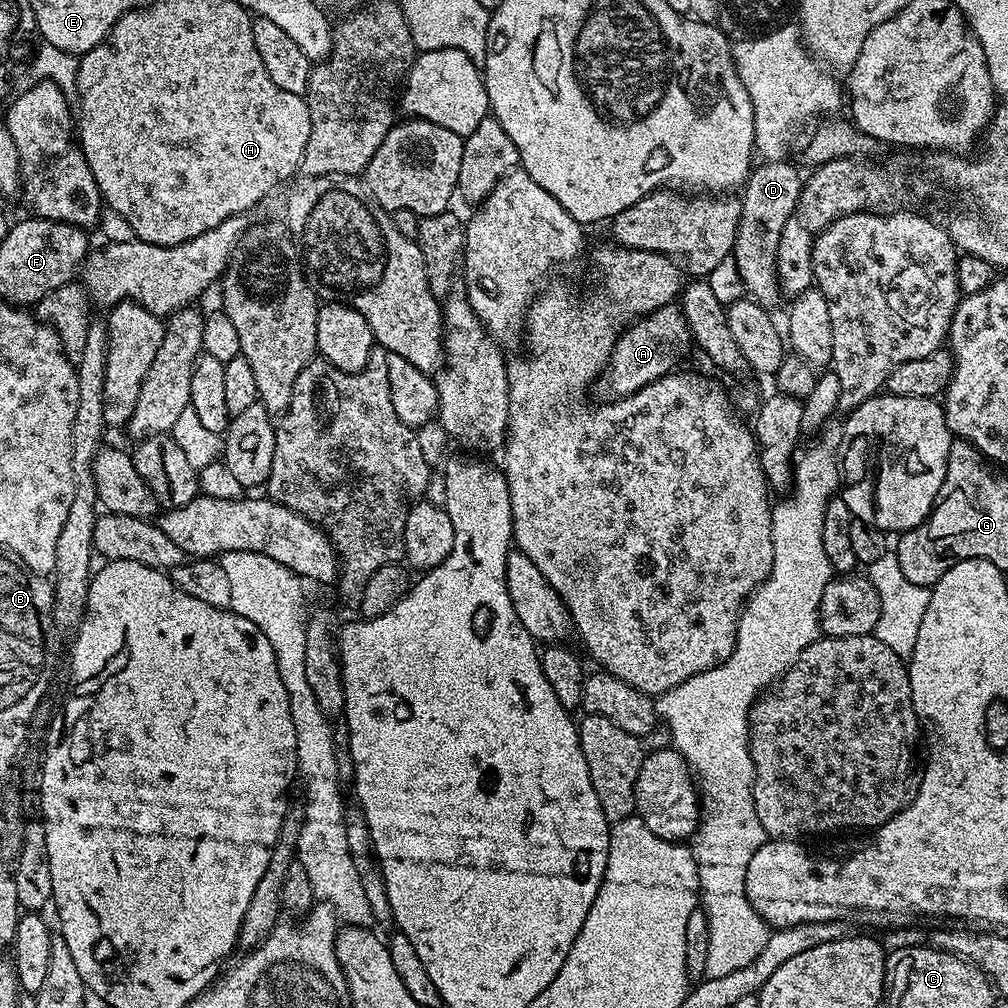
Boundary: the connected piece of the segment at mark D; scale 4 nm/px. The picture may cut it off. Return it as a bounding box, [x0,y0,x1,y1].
[731,160,805,310]

